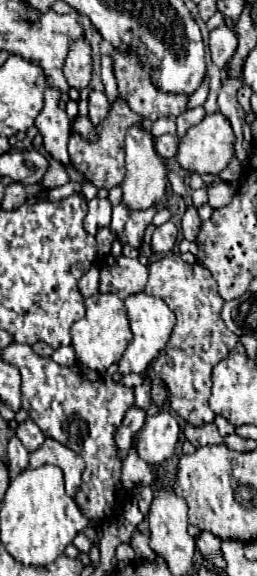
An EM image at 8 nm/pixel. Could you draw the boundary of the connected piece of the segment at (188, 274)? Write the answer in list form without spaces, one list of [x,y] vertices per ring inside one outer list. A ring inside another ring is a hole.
[[[173,251],[149,265],[145,293],[163,299],[177,317],[177,325],[165,349],[151,365],[155,375],[167,385],[171,409],[193,427],[213,423],[215,415],[207,405],[211,393],[211,369],[217,361],[225,359],[231,347],[235,347],[239,341],[239,337],[231,333],[221,319],[221,307],[225,301],[217,291],[213,275],[203,265],[185,263],[179,253]]]

